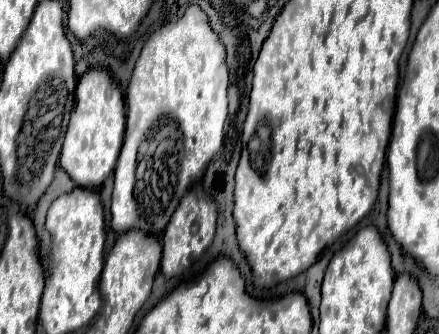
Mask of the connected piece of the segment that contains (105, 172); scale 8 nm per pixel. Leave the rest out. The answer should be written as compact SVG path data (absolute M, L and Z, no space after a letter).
M104 68L86 70L76 86L76 104L70 114L68 130L64 136L60 166L74 180L76 186L100 188L102 182L112 174L124 138L124 122L126 122L126 106L124 96L114 78Z

